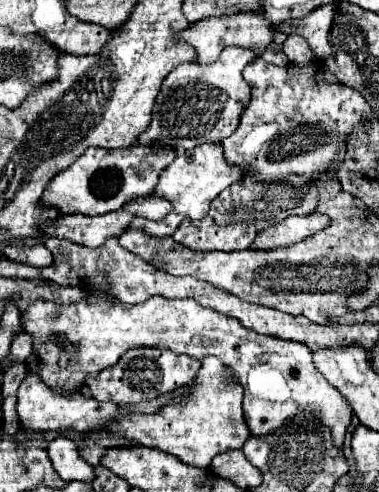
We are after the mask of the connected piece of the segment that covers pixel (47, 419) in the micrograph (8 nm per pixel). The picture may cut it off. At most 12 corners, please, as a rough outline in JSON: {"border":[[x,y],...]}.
{"border":[[206,356],[182,398],[124,412],[38,374],[18,388],[30,430],[110,432],[208,468],[250,438],[244,388]]}

